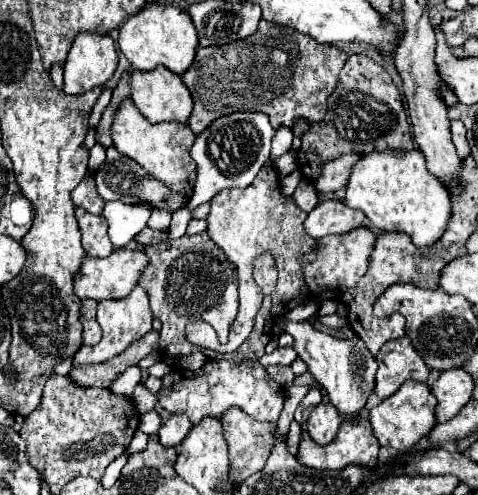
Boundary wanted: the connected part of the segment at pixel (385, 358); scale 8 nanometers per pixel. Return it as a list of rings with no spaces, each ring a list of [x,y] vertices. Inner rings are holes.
[[[399,337],[381,347],[377,355],[377,385],[375,393],[381,399],[391,397],[407,379],[427,383],[431,369],[413,349],[409,337]]]

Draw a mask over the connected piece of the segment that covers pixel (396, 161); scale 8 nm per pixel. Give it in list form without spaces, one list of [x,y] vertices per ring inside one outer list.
[[[419,149],[365,153],[353,165],[345,185],[345,205],[359,209],[381,231],[403,231],[417,247],[433,245],[449,223],[449,191],[425,167]]]

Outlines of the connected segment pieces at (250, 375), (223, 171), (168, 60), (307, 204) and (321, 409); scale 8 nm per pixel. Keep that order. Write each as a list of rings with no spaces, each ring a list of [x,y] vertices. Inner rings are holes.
[[[213,359],[205,361],[205,365],[195,371],[173,369],[161,377],[161,381],[161,393],[157,393],[159,405],[169,413],[185,411],[193,425],[205,417],[221,417],[229,407],[239,407],[257,421],[277,421],[285,401],[285,391],[275,381],[265,379],[261,363],[251,359],[245,359],[241,363]]]
[[[265,113],[223,115],[217,121],[213,121],[203,133],[199,133],[191,147],[191,157],[197,163],[197,181],[195,181],[189,205],[185,209],[179,209],[171,219],[169,239],[179,239],[181,235],[185,235],[187,223],[191,221],[193,207],[207,203],[215,193],[223,189],[249,185],[259,173],[259,169],[269,161],[273,135],[275,135],[275,129],[271,127],[269,117]]]
[[[147,3],[139,13],[131,15],[119,27],[117,45],[121,53],[127,57],[127,61],[133,65],[133,69],[151,71],[157,65],[163,65],[169,71],[181,75],[185,73],[185,69],[189,69],[191,61],[195,59],[195,49],[199,41],[197,41],[195,25],[185,9],[173,5],[161,5],[161,3]]]
[[[303,179],[303,181],[297,185],[297,189],[295,189],[295,193],[293,193],[293,201],[295,201],[295,205],[297,205],[299,209],[303,209],[305,213],[309,213],[309,211],[319,203],[317,191],[315,191],[315,187],[313,187],[313,183],[311,183],[309,179]]]
[[[319,403],[317,407],[311,409],[309,419],[305,421],[305,429],[317,445],[327,445],[337,435],[341,421],[343,421],[341,415],[331,403]]]

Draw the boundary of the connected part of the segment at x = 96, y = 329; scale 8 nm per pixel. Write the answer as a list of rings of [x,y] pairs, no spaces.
[[[83,299],[81,301],[81,325],[83,325],[83,345],[95,345],[101,341],[101,327],[95,319],[97,301]]]

